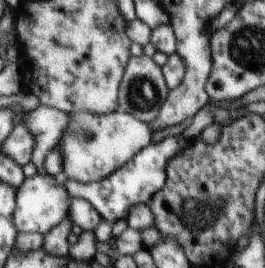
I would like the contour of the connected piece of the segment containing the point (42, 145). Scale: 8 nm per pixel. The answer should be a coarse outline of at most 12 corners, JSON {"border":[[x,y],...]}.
{"border":[[47,105],[22,114],[38,173],[58,146],[69,114]]}

